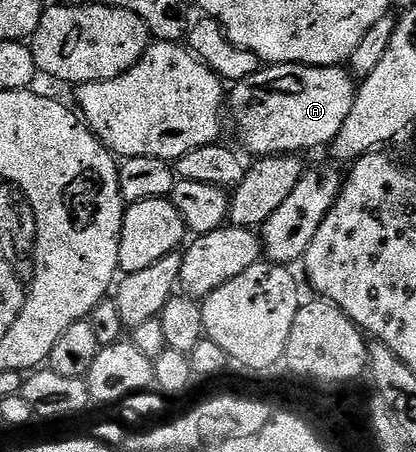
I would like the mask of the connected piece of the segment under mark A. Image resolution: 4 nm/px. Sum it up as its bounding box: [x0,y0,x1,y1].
[229,63,357,156]

